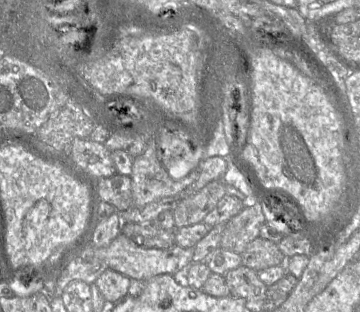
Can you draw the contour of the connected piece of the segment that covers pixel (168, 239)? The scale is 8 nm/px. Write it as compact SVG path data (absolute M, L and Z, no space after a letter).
M123 222L121 233L144 248L167 249L175 244L175 230L167 231L152 223Z

